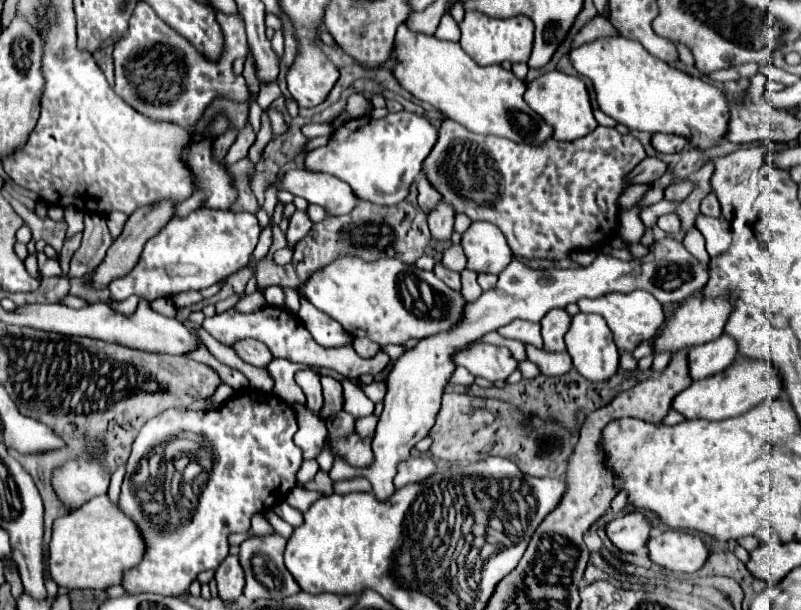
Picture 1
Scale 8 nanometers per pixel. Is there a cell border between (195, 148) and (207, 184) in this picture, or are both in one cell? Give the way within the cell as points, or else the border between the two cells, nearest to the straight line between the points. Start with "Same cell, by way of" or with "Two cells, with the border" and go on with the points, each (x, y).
Same cell, by way of (205, 182)

